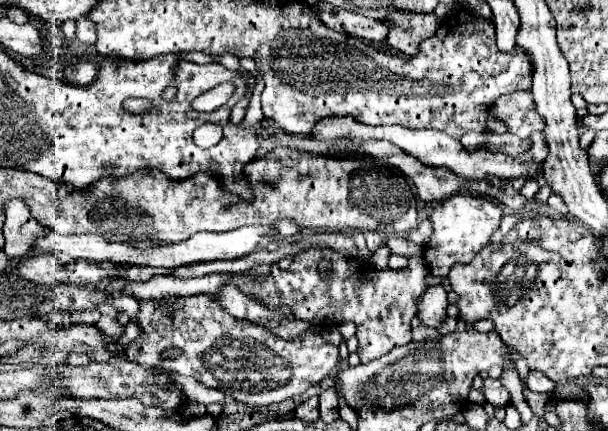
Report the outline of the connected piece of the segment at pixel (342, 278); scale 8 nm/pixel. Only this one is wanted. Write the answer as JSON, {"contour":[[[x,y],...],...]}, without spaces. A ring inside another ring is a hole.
{"contour":[[[308,249],[292,257],[292,265],[288,271],[282,271],[278,269],[278,265],[272,265],[272,273],[266,279],[232,277],[232,283],[238,285],[240,291],[244,291],[246,295],[262,299],[266,305],[288,305],[296,313],[296,317],[312,321],[312,325],[316,327],[344,321],[356,323],[356,337],[360,341],[358,355],[362,363],[368,363],[372,359],[382,357],[398,345],[412,343],[410,321],[416,315],[416,297],[420,297],[428,289],[428,275],[430,267],[422,255],[408,257],[408,265],[402,271],[374,271],[370,263],[346,259],[334,251]],[[324,255],[332,261],[334,267],[332,277],[328,281],[324,281],[320,273],[316,273],[316,261]]]}

